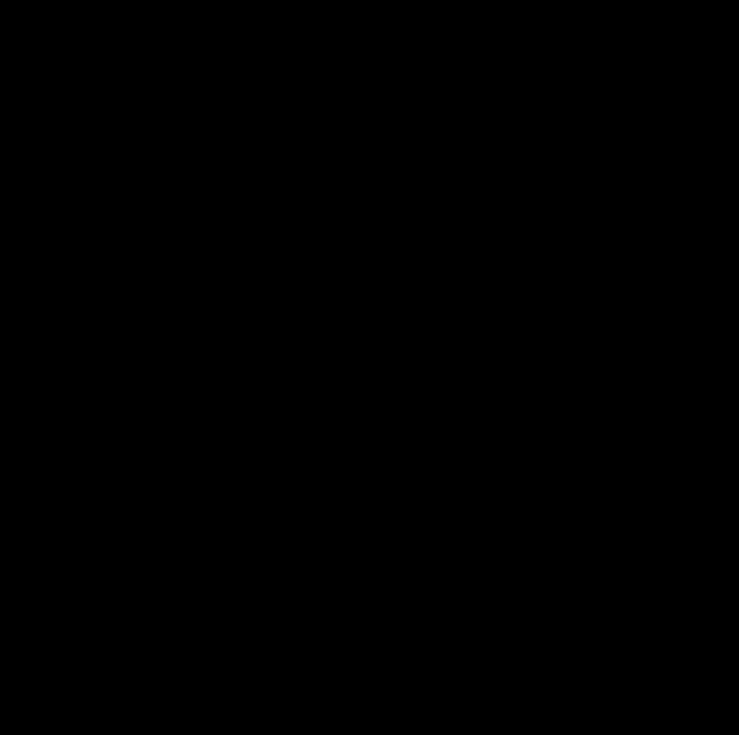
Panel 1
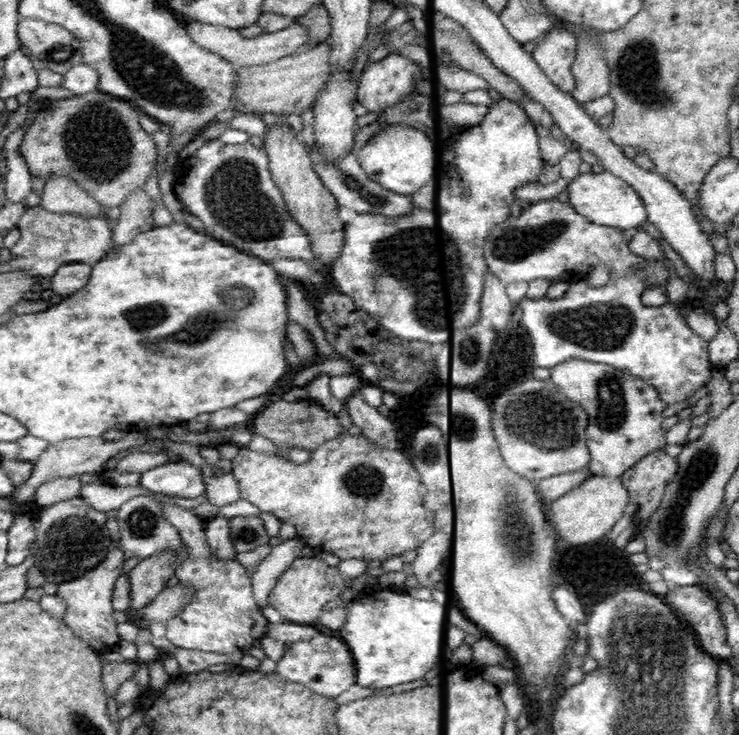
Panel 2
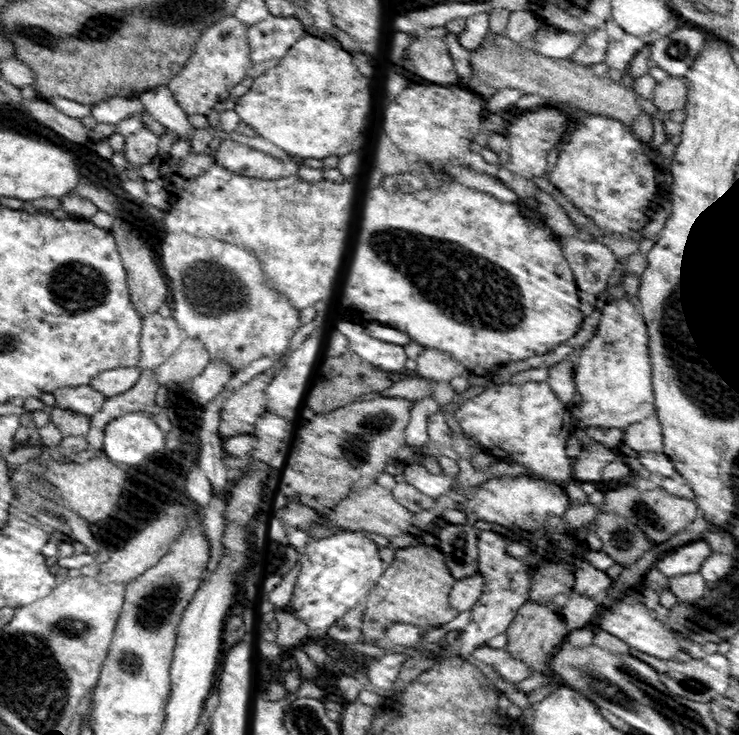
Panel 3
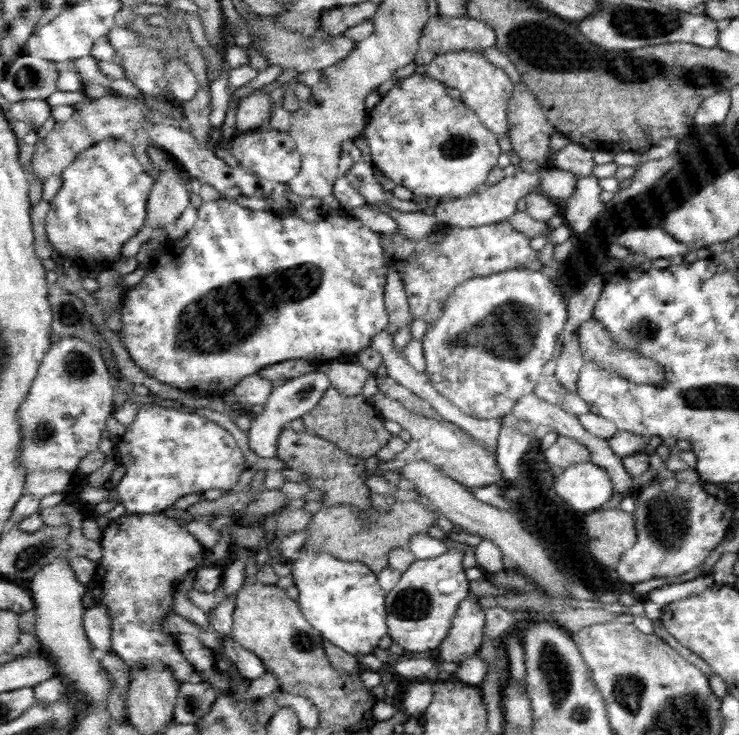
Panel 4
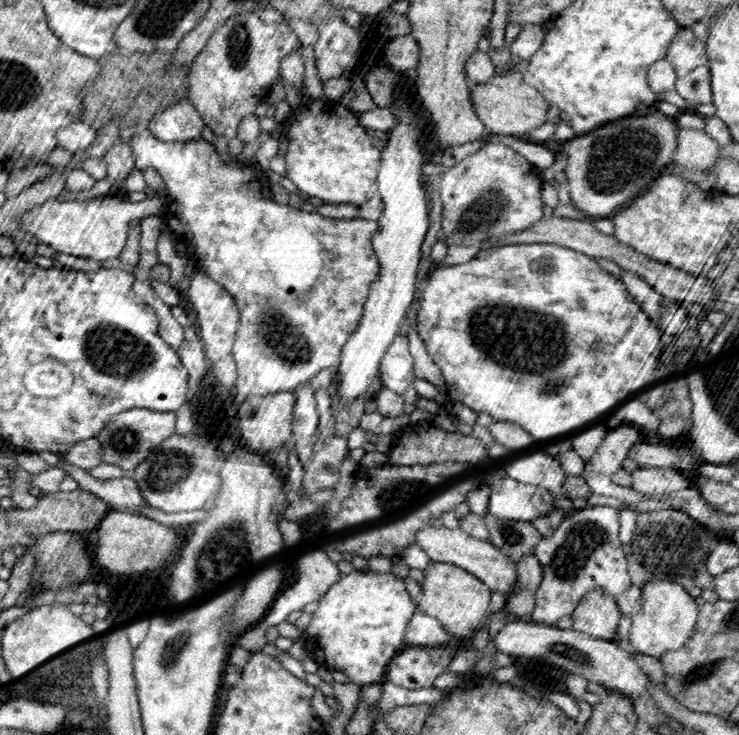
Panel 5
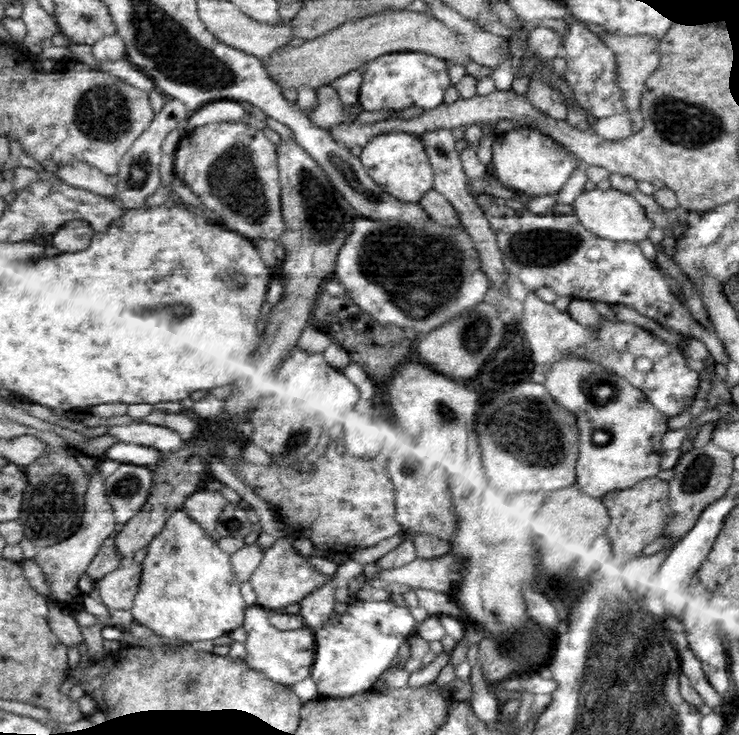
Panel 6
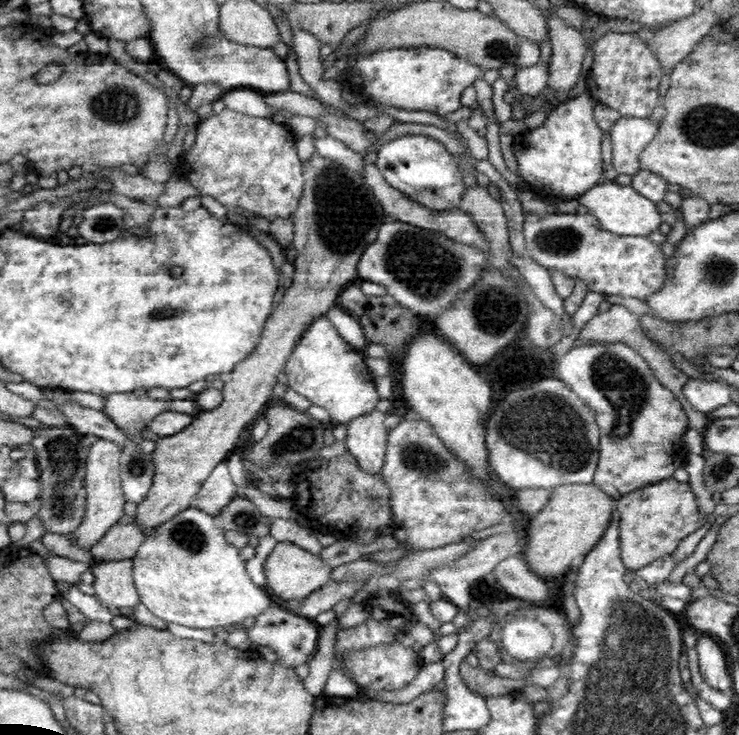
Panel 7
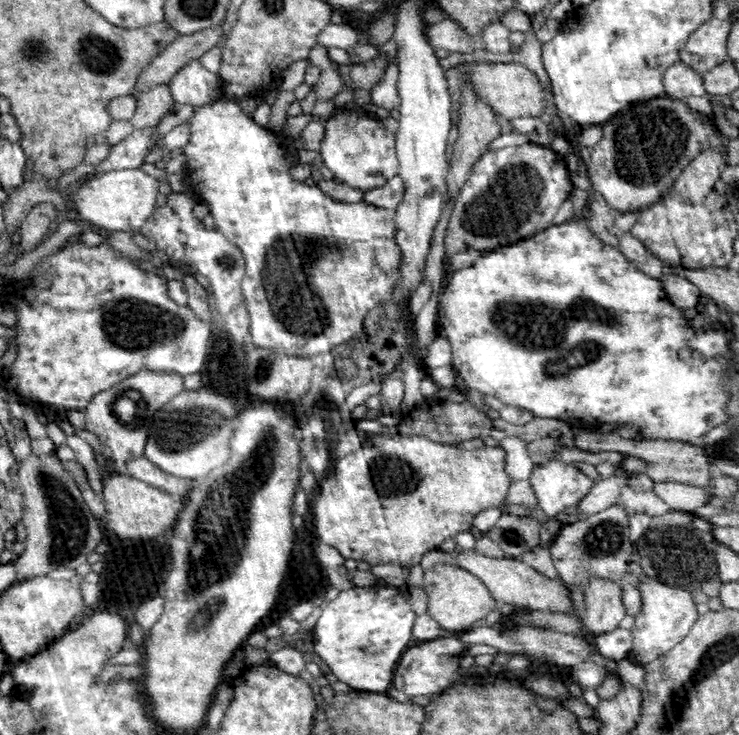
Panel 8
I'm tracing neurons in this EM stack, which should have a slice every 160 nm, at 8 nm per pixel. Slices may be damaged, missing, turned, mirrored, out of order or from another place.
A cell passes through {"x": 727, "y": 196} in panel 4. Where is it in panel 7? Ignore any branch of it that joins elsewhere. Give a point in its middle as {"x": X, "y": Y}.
{"x": 620, "y": 210}

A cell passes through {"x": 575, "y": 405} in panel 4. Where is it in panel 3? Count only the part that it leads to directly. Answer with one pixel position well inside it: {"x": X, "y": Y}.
{"x": 161, "y": 338}

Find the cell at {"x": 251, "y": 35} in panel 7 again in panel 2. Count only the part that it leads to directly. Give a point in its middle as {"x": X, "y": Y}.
{"x": 268, "y": 48}

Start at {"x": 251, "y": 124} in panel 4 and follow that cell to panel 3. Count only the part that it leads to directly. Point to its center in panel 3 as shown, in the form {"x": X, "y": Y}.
{"x": 427, "y": 54}

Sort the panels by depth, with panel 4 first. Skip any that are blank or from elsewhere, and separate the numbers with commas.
4, 3, 5, 8, 2, 6, 7

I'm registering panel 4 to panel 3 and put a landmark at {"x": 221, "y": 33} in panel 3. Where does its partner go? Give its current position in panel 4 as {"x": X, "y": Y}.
{"x": 511, "y": 74}

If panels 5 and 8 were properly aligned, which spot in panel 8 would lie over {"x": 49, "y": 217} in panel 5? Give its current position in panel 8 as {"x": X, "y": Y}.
{"x": 69, "y": 184}

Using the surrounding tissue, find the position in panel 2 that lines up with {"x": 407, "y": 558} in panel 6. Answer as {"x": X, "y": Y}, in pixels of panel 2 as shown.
{"x": 435, "y": 555}

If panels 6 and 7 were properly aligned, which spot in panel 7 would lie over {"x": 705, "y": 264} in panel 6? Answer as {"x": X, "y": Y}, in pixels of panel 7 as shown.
{"x": 726, "y": 264}

